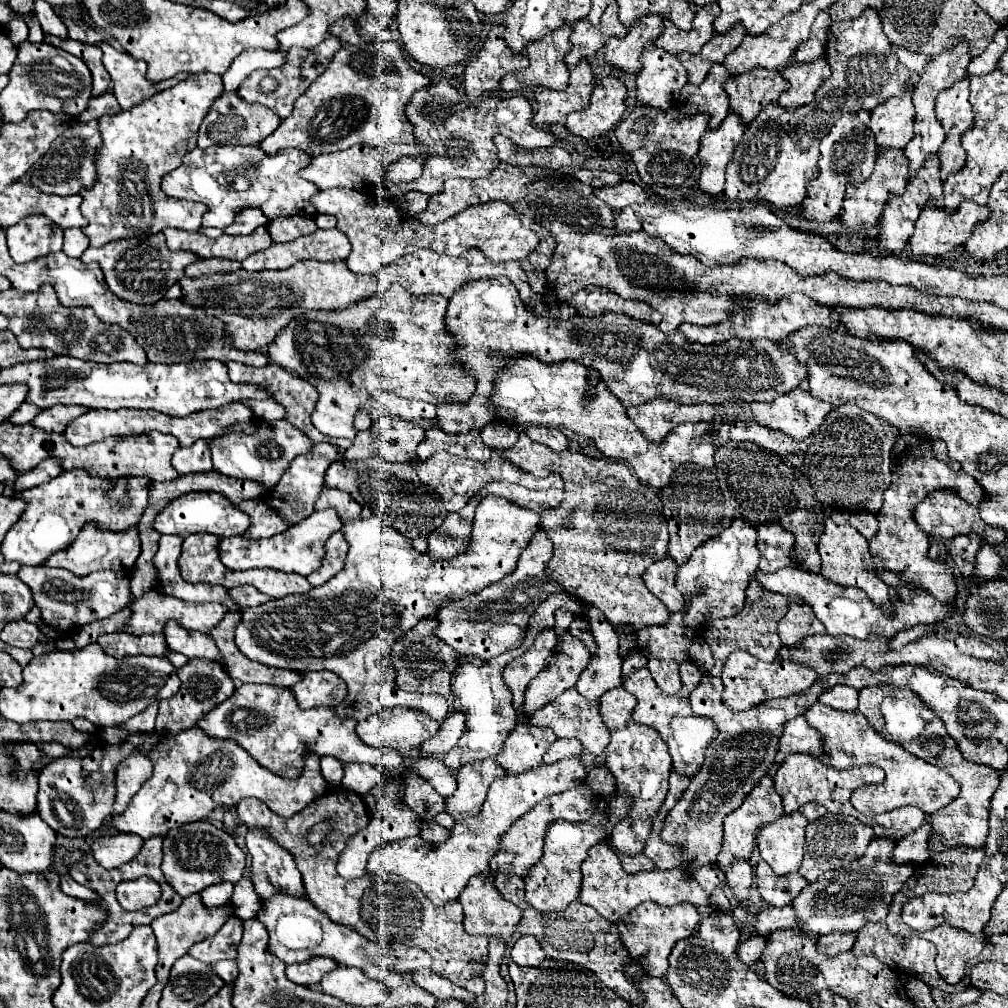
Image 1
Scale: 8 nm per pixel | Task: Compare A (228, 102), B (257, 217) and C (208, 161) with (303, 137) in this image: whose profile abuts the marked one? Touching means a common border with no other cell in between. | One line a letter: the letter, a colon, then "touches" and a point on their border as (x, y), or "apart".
A: touches (270, 133)
B: apart
C: touches (283, 148)

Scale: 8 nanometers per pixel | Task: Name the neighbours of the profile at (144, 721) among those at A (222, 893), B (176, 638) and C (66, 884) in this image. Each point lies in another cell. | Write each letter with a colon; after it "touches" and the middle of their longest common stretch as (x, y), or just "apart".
A: apart
B: apart
C: apart

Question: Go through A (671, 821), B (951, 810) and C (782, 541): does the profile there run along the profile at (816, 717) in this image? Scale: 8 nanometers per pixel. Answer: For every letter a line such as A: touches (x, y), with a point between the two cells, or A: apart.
A: touches (809, 707)
B: touches (916, 756)
C: apart

